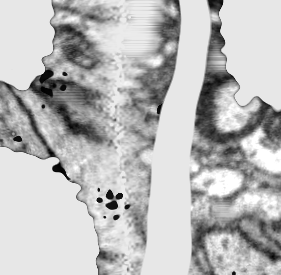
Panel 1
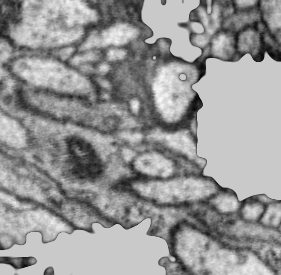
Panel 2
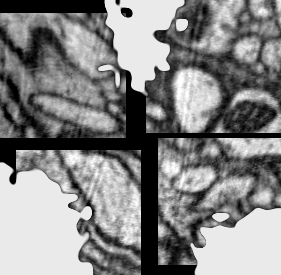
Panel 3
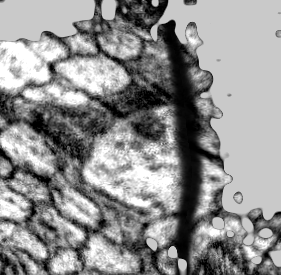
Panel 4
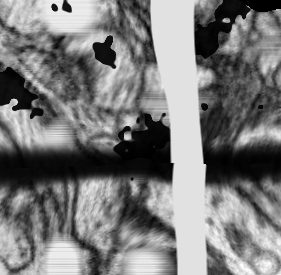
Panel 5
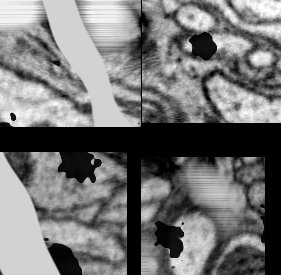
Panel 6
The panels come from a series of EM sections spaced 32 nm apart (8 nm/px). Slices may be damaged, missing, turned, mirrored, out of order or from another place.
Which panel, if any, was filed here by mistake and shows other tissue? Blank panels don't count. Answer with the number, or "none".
4

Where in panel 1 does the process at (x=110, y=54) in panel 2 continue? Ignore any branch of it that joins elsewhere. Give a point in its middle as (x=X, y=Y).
(x=154, y=61)

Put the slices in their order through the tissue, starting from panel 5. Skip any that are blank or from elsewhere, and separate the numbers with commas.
5, 1, 3, 6, 2

